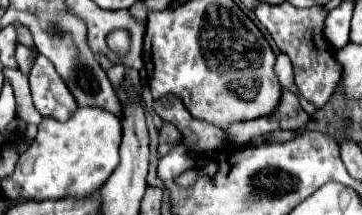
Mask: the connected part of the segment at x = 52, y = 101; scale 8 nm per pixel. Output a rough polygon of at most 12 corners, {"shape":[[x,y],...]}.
{"shape":[[42,54],[30,72],[34,106],[66,122],[78,108],[54,64]]}

